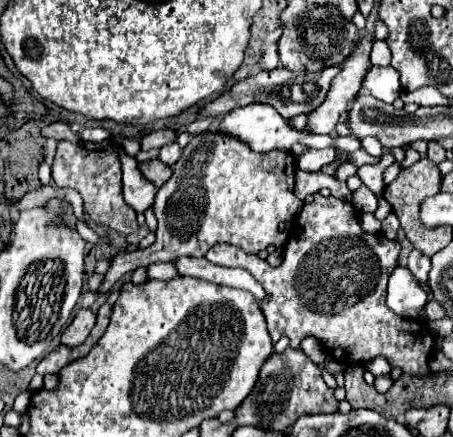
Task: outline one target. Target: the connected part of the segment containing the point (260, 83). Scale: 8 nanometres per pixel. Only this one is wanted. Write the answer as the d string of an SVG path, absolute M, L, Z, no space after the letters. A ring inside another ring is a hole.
M339 66L335 68L323 68L321 72L311 72L305 74L305 78L301 78L301 74L297 76L297 72L291 72L287 68L275 68L269 72L257 72L257 74L249 74L245 80L235 82L227 92L223 92L219 98L215 98L213 102L205 104L199 114L201 116L225 116L235 108L259 102L259 104L269 104L273 106L285 120L297 116L297 114L309 114L313 112L319 104L323 104L327 90L331 86L333 76L339 72Z

